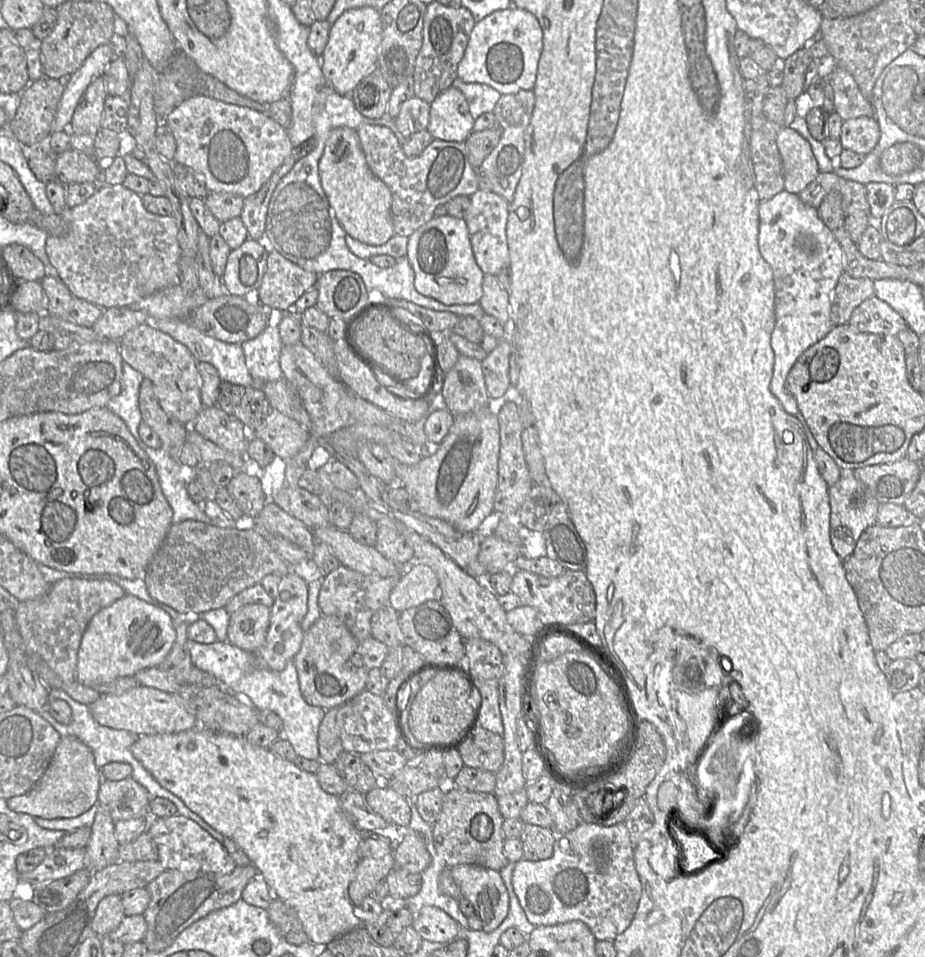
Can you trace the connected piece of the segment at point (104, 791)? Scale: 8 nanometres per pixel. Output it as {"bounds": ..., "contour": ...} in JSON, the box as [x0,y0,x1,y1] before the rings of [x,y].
{"bounds":[97,777,150,820],"contour":[[[131,777],[101,782],[97,803],[106,809],[113,820],[130,820],[146,816],[150,795]]]}

